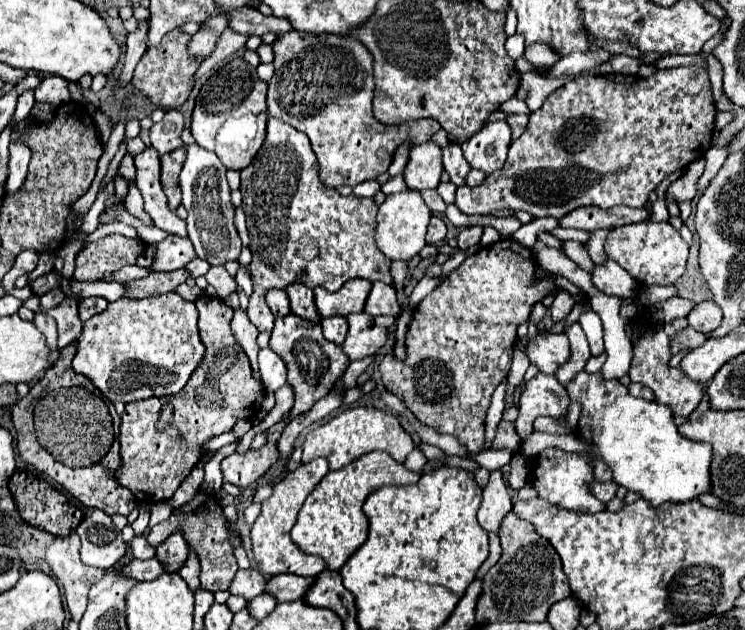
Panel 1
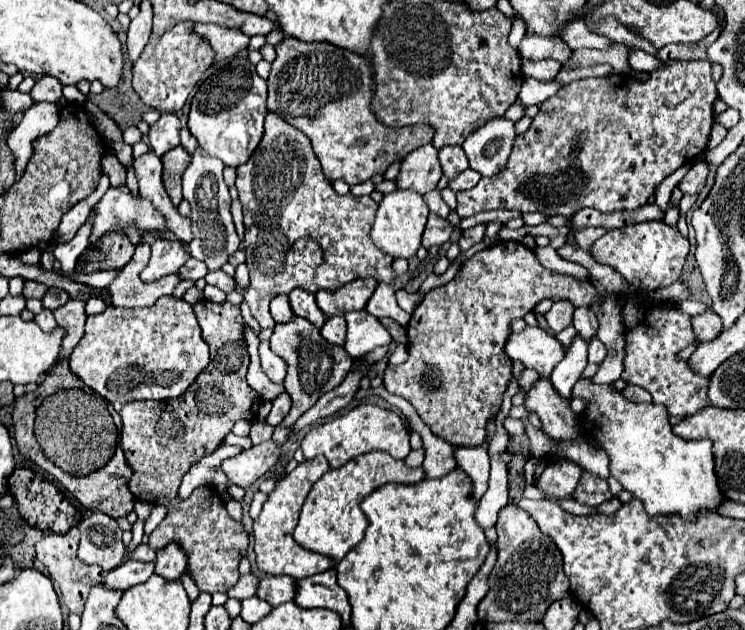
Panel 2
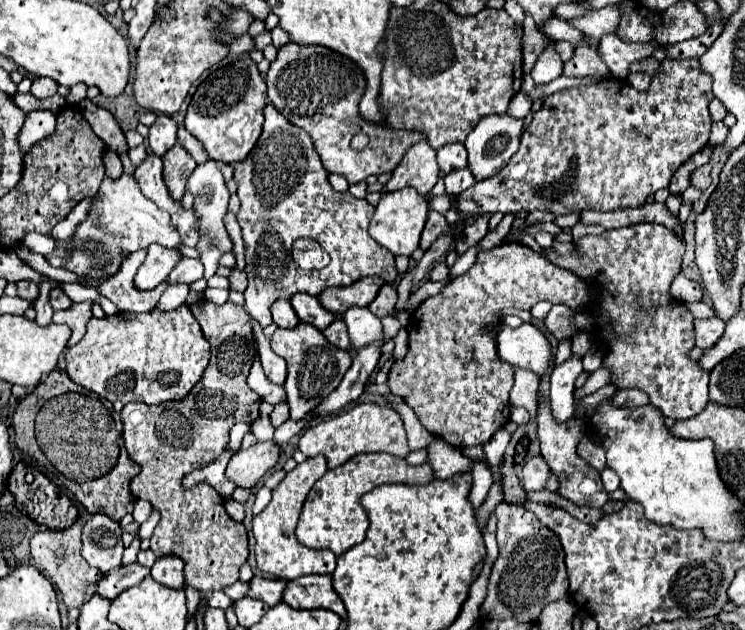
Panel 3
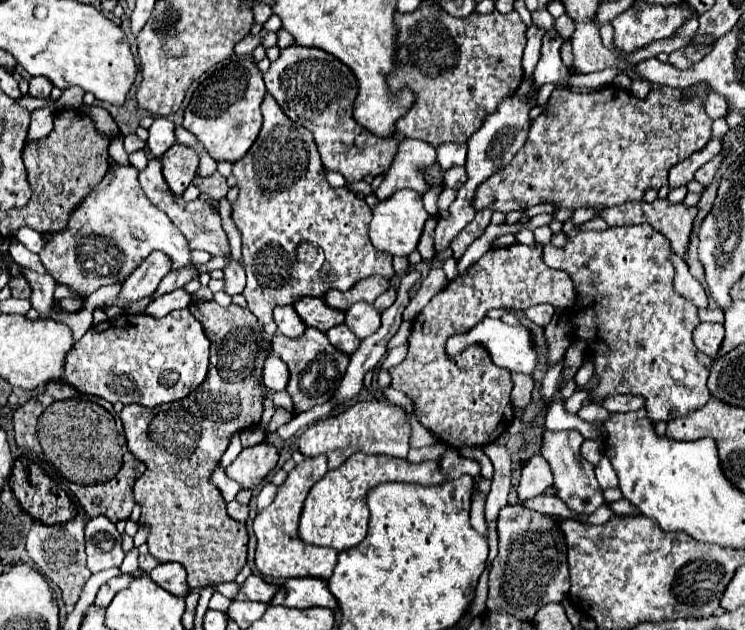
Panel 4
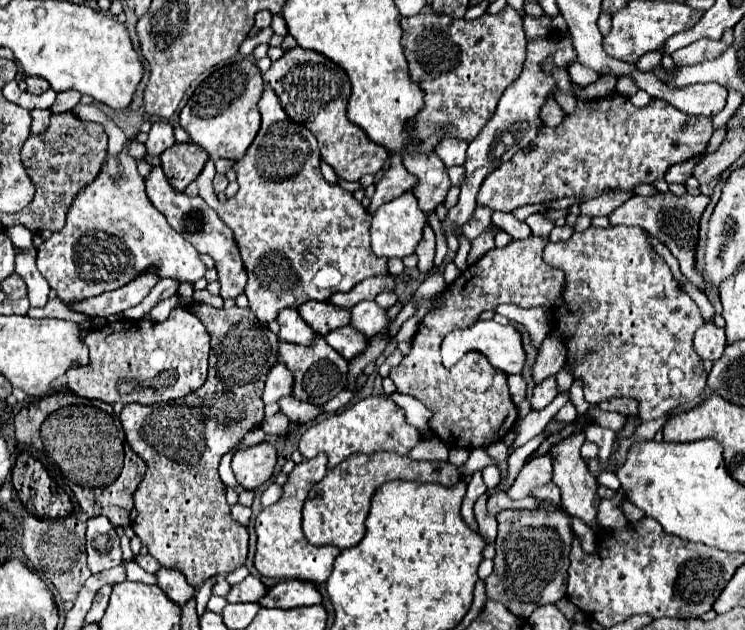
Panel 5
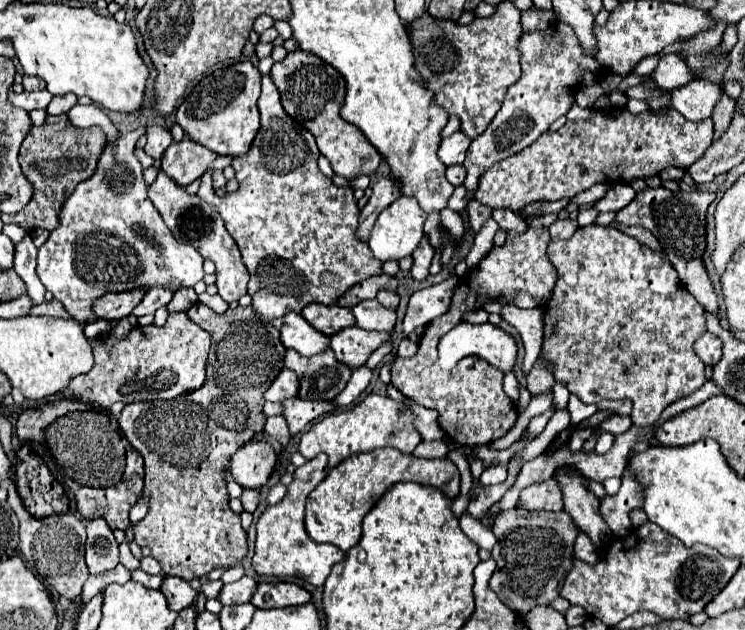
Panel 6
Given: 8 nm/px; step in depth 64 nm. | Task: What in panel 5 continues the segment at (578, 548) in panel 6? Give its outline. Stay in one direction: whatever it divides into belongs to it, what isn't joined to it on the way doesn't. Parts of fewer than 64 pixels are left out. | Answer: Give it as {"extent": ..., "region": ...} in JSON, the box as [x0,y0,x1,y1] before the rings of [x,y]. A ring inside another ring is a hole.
{"extent":[570,517,596,552],"region":[[[570,517],[572,523],[573,532],[580,541],[582,542],[582,548],[586,550],[586,552],[594,552],[596,549],[596,535],[593,532],[593,529],[589,527],[586,523],[576,517]]]}

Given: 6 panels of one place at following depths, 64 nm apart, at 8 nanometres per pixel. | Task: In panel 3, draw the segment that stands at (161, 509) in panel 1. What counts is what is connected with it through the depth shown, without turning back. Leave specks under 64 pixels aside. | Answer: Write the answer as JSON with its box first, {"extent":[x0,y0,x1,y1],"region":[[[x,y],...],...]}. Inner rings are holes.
{"extent":[138,510,160,540],"region":[[[156,510],[152,511],[149,518],[139,527],[138,532],[141,540],[150,539],[159,520],[160,513]]]}

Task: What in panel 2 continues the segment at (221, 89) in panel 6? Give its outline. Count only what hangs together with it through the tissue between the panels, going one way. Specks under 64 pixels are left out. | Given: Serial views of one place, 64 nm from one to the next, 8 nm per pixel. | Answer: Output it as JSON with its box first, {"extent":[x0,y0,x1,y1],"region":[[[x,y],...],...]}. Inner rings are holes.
{"extent":[188,54,266,168],"region":[[[240,54],[202,82],[192,100],[188,128],[206,154],[220,158],[226,166],[238,168],[248,162],[260,144],[266,114],[266,80],[256,74],[246,54]]]}

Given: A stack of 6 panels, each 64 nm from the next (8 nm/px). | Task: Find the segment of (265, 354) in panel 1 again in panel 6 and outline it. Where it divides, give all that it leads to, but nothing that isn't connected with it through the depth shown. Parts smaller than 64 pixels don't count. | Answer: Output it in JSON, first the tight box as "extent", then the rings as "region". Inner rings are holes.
{"extent":[264,368,298,402],"region":[[[282,368],[278,372],[278,376],[274,378],[274,382],[270,384],[270,388],[264,392],[264,398],[268,402],[282,402],[284,398],[294,398],[298,390],[298,378],[296,374],[292,374],[292,370]]]}

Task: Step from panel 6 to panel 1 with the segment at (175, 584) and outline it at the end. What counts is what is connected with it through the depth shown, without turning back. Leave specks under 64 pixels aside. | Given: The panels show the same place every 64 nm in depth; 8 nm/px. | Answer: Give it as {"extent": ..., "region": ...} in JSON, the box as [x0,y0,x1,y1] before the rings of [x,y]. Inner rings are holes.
{"extent":[156,530,188,572],"region":[[[178,530],[172,536],[168,536],[156,548],[156,556],[160,558],[160,562],[168,562],[168,566],[172,566],[170,572],[178,572],[180,566],[186,562],[186,556],[188,556],[188,544],[186,544],[182,532]]]}

